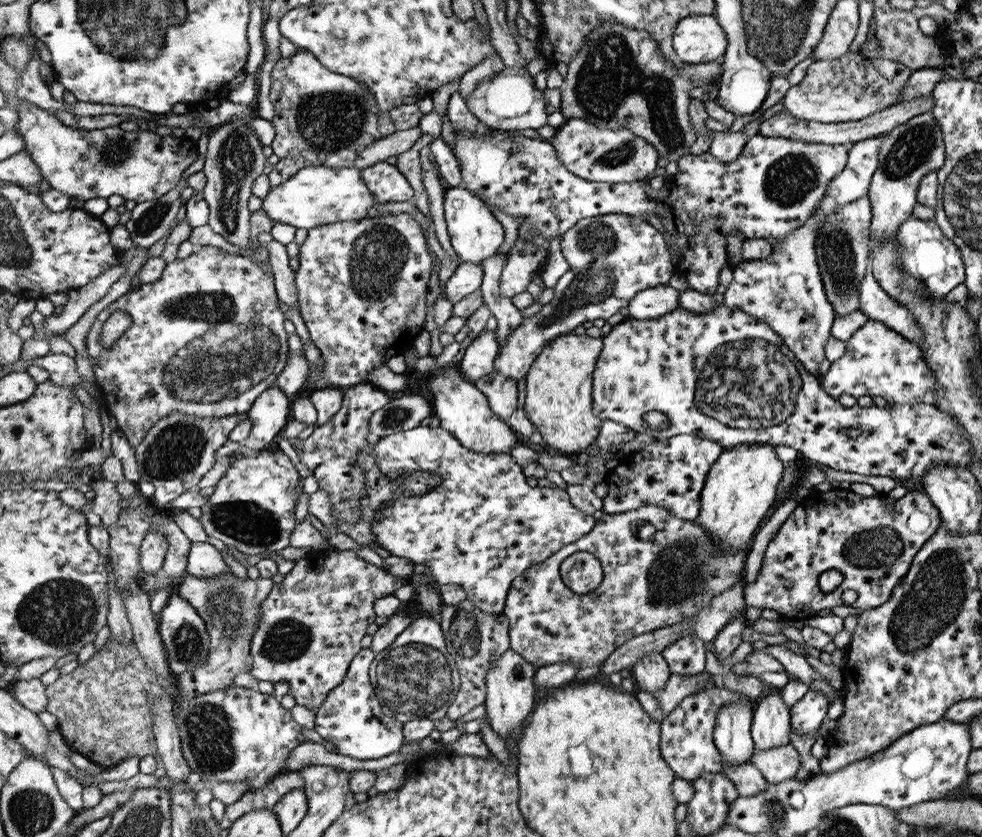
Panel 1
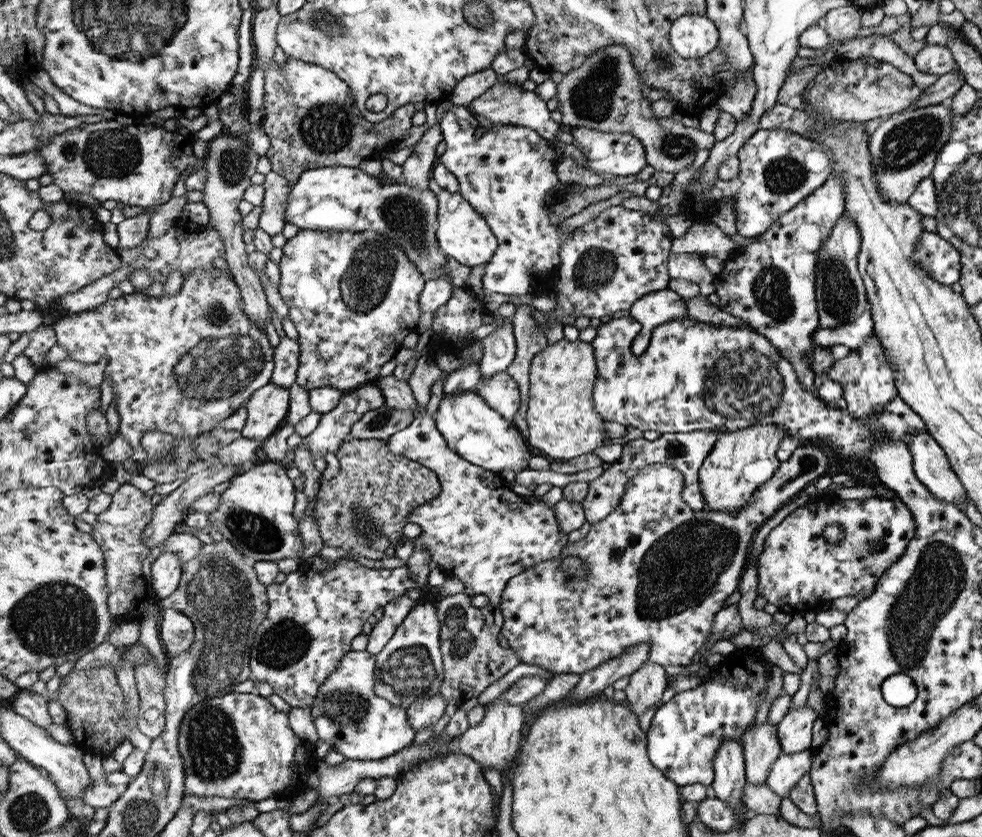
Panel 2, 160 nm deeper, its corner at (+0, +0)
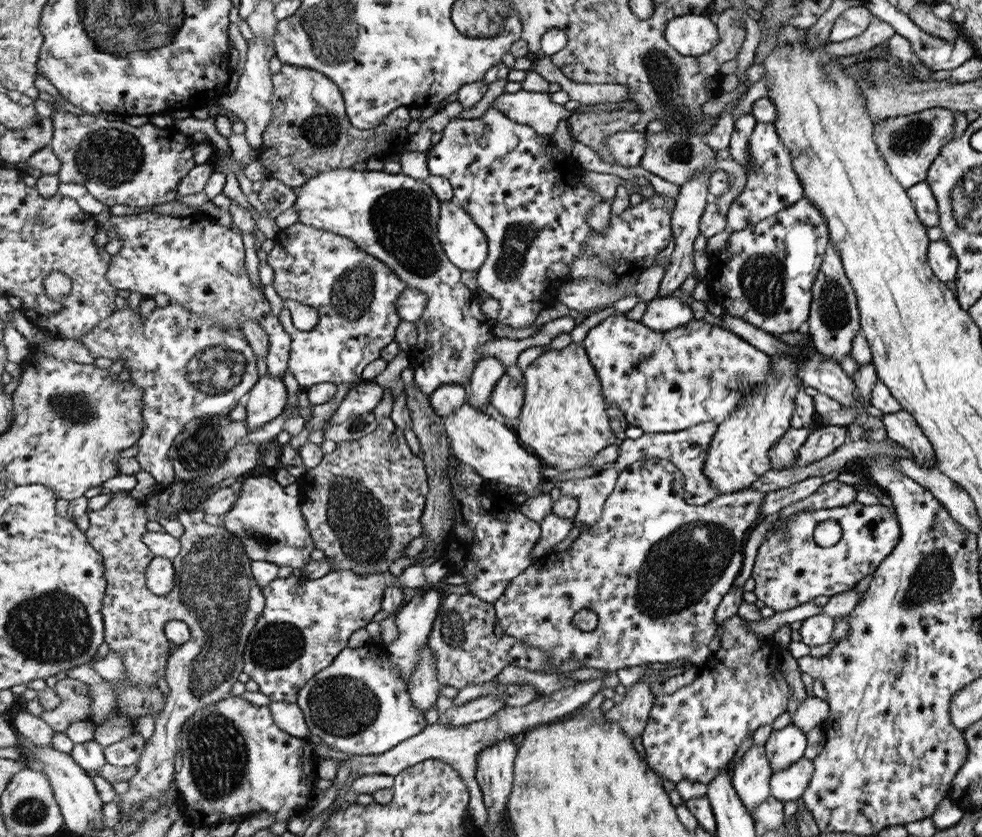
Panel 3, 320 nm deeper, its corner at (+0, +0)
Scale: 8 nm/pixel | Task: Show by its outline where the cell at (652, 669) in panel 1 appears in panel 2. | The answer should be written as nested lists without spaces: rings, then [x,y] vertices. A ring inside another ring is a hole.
[[[644,663],[630,675],[630,682],[624,689],[628,708],[635,712],[636,716],[640,716],[652,706],[657,706],[666,686],[670,684],[668,677],[664,666],[658,663]]]

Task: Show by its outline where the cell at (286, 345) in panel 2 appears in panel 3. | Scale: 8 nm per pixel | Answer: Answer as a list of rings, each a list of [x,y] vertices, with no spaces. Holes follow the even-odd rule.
[[[158,212],[134,213],[125,216],[112,216],[100,223],[100,229],[112,230],[115,226],[117,235],[124,241],[124,250],[114,255],[108,278],[116,288],[141,292],[149,297],[166,294],[170,302],[179,302],[192,312],[205,316],[215,326],[222,326],[226,330],[242,328],[249,320],[257,320],[264,332],[269,336],[269,351],[265,360],[267,372],[272,376],[282,378],[288,369],[291,352],[291,335],[283,327],[283,323],[276,314],[266,296],[252,284],[248,272],[244,268],[244,246],[242,236],[233,232],[230,227],[213,223],[208,218],[197,213],[190,217],[173,217]]]

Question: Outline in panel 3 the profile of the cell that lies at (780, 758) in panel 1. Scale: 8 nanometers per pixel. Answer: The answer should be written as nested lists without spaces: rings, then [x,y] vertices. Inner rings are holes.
[[[802,757],[792,766],[773,773],[770,780],[771,796],[783,803],[800,799],[811,784],[814,774],[814,762]]]

